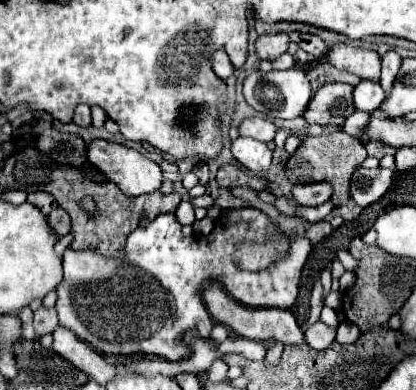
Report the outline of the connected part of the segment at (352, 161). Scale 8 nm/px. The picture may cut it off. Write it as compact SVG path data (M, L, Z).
M335 131L329 135L319 135L319 137L307 137L299 149L289 157L285 171L289 181L295 183L319 183L319 181L327 181L333 185L333 201L337 205L343 205L349 199L349 179L353 175L353 171L363 163L363 159L367 157L365 147L361 145L361 141L357 141L355 137L349 137L345 131Z

